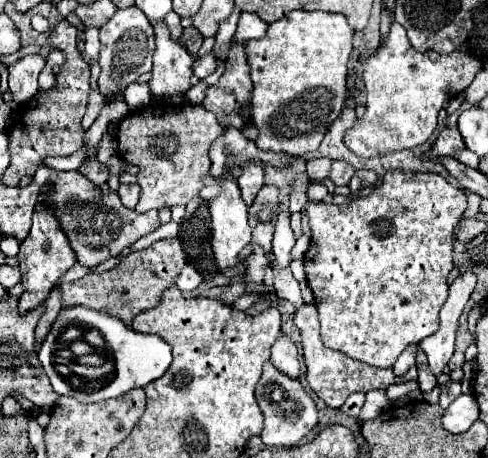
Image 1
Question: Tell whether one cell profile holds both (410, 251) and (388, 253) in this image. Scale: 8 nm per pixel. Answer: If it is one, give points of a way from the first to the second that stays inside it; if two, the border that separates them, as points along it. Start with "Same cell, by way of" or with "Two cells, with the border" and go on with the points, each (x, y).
Same cell, by way of (397, 256)

